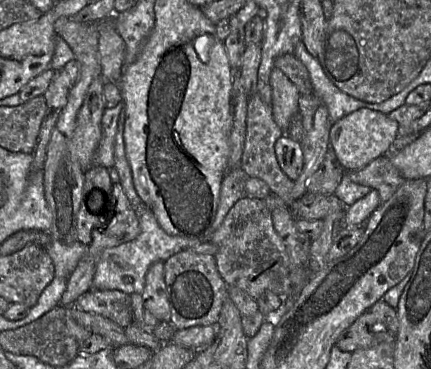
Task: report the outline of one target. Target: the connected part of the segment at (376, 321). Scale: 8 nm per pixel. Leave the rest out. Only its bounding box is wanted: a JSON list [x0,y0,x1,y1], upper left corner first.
[335,299,399,352]

